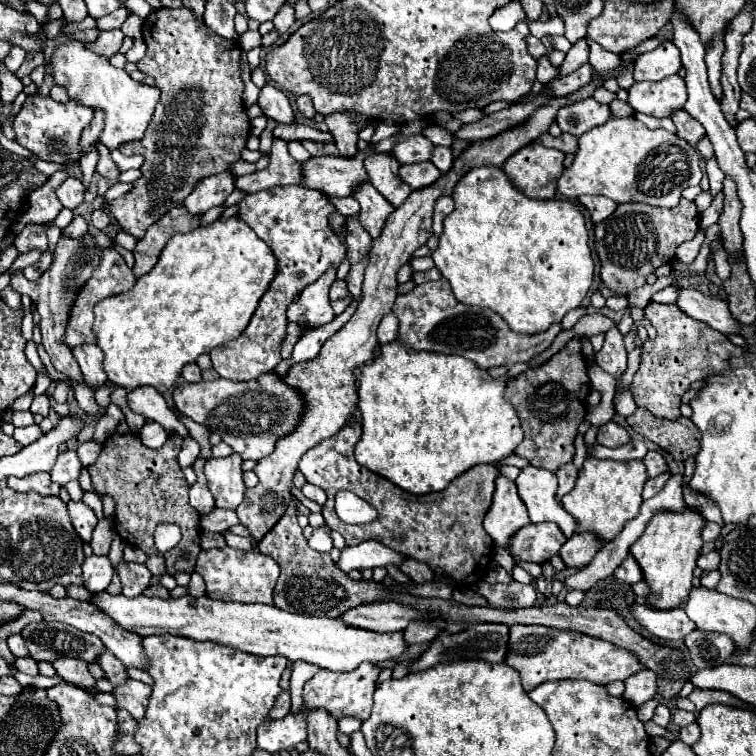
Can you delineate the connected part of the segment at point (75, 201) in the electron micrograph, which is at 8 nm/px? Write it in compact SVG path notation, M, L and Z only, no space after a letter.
M67 178L67 180L61 184L61 192L57 194L57 198L59 198L59 202L61 202L65 208L73 210L73 208L77 208L77 206L83 202L83 194L85 194L85 188L83 188L81 180L77 180L77 178Z

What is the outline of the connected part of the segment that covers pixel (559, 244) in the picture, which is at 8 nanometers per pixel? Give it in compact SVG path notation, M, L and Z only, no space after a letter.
M479 166L473 168L471 172L467 172L453 190L453 200L455 200L455 210L445 218L443 226L443 234L439 236L439 246L437 250L431 254L431 258L435 260L435 266L439 268L439 272L443 274L443 278L449 280L451 290L455 294L455 298L467 306L483 306L483 308L491 308L495 310L513 332L517 334L541 334L543 330L547 330L551 324L561 322L563 316L569 310L575 310L583 304L583 300L589 294L589 288L593 284L593 272L595 272L595 262L589 250L589 234L585 228L585 218L579 212L579 208L575 204L571 204L569 200L531 200L525 194L519 194L519 190L509 182L509 178L505 176L505 172L501 168L495 166Z

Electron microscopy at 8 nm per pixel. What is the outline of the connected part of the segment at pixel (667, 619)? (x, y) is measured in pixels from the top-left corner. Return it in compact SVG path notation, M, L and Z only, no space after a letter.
M633 604L629 610L631 610L631 616L641 624L641 628L645 628L647 632L651 632L661 640L683 640L689 632L697 628L687 618L683 608L655 610L643 604Z

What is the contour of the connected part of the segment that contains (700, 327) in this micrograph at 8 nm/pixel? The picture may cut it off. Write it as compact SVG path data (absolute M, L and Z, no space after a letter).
M649 304L645 316L657 330L657 338L645 342L641 366L633 376L629 390L639 408L649 410L653 416L675 420L681 416L681 396L691 388L691 384L705 376L727 372L731 368L731 358L745 356L745 350L735 346L727 336L711 330L705 322L687 318L687 314L683 314L675 304Z

